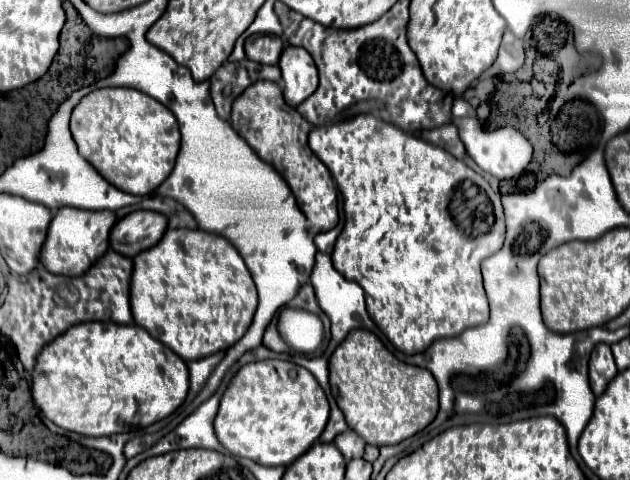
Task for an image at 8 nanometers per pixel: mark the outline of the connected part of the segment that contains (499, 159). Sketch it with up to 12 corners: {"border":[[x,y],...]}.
{"border":[[456,118],[470,158],[500,180],[518,178],[532,144],[516,128],[484,132]]}

